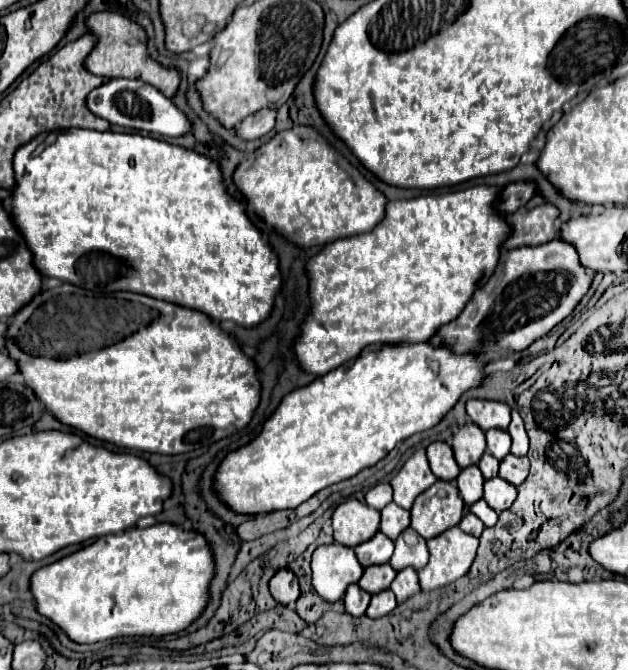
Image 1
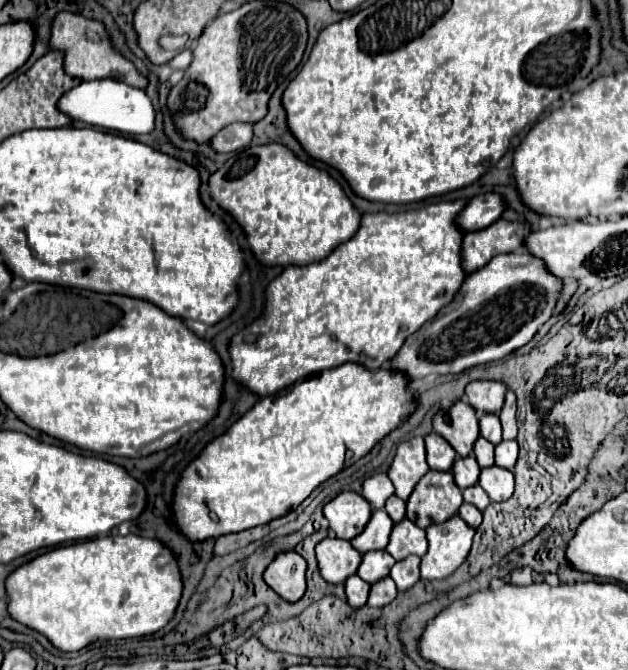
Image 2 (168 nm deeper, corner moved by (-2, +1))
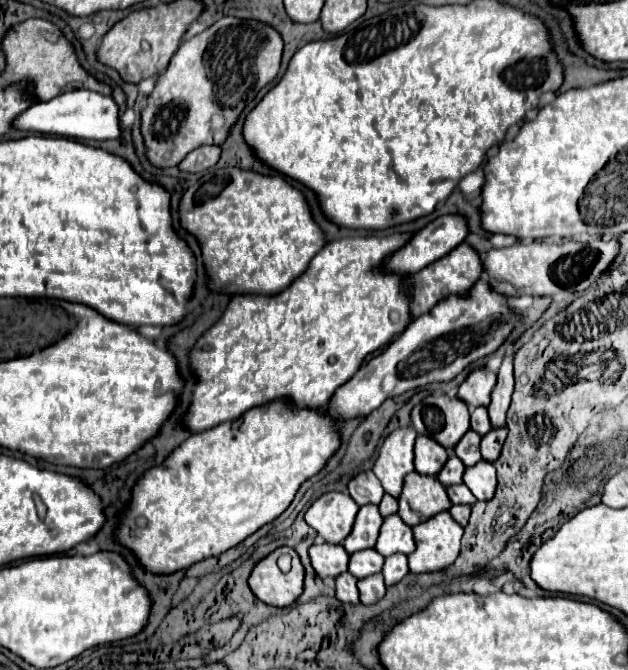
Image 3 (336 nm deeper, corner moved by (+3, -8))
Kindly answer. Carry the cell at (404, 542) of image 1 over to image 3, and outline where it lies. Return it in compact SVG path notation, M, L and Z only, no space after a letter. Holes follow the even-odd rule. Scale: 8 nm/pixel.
M390 514L384 518L384 524L380 528L378 542L374 546L382 556L392 556L396 552L410 554L414 546L412 528L400 520L398 514Z

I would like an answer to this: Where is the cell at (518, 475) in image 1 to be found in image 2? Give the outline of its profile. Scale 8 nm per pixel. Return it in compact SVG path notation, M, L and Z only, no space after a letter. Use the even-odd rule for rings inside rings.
M501 441L495 447L495 465L505 467L505 469L511 471L513 463L517 463L517 455L519 455L517 441Z

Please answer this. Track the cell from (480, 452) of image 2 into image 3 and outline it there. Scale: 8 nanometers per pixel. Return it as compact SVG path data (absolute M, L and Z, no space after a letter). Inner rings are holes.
M468 430L464 434L464 438L460 438L460 442L454 448L454 454L466 464L466 466L474 466L478 460L482 460L480 456L480 434Z

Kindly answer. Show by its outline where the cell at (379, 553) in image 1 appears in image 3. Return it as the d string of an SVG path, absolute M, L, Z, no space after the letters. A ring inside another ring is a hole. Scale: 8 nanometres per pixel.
M376 504L360 506L352 532L344 540L346 552L352 554L352 552L358 552L364 548L374 548L380 526L382 526L382 516L378 512L378 506Z

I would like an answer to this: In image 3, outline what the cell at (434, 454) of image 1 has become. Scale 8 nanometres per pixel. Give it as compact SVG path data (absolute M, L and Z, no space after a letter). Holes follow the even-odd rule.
M418 436L414 446L414 468L418 474L436 476L440 468L446 464L448 454L446 448L436 444L436 440L428 436Z

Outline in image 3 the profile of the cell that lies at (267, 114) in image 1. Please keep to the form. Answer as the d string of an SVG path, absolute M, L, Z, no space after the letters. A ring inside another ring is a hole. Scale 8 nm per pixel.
M200 146L200 148L192 150L192 152L178 164L178 168L180 168L182 172L194 174L194 172L202 172L202 170L214 166L214 164L218 162L218 158L220 158L220 146Z

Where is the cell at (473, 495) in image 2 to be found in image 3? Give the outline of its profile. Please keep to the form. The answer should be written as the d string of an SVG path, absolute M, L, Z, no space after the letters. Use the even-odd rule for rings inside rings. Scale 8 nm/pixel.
M464 484L448 486L446 492L452 504L476 504L476 498L472 496L472 492L468 492L468 488L464 488Z

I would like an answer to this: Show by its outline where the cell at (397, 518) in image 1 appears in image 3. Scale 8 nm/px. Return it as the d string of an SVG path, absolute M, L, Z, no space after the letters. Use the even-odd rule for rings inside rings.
M384 494L382 502L380 502L380 514L390 516L390 514L396 514L396 512L398 512L398 500L388 496L388 494Z

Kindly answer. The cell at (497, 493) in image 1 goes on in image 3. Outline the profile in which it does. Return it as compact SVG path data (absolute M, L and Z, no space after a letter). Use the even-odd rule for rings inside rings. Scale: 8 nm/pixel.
M486 460L476 462L472 468L464 470L464 484L478 500L490 500L496 490L496 470Z

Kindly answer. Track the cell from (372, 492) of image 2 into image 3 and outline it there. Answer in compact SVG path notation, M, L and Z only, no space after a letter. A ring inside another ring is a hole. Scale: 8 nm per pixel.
M364 470L360 474L356 474L350 482L348 482L348 492L350 496L354 498L354 502L358 506L362 504L380 504L382 496L384 496L384 488L380 484L380 480L370 472L370 470Z

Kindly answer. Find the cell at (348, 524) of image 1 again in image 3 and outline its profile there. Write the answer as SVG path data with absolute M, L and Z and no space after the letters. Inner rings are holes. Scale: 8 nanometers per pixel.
M326 492L306 510L304 520L326 542L342 544L342 540L352 530L356 512L358 512L358 504L348 494L344 494L344 492Z

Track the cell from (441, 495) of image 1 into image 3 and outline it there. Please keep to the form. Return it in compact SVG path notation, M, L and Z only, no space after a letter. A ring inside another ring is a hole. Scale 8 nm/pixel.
M416 472L404 478L398 502L400 502L398 516L408 526L428 520L434 514L444 512L452 506L446 496L446 488L434 476L422 476Z

